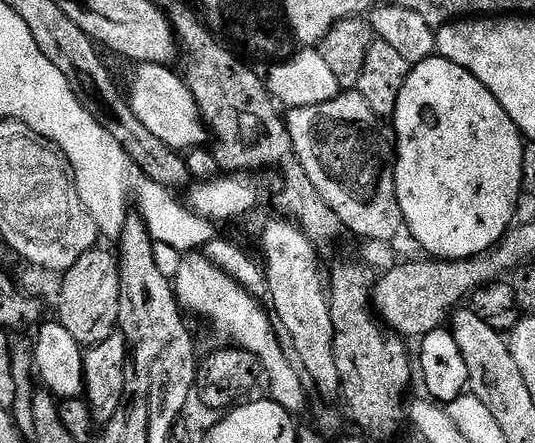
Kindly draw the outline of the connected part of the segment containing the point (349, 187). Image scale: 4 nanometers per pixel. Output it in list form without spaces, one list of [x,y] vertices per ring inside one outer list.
[[[358,91],[340,92],[339,96],[313,107],[297,107],[286,114],[285,120],[296,161],[309,175],[309,183],[317,187],[321,199],[337,211],[337,219],[341,219],[348,234],[356,233],[367,241],[391,241],[404,232],[395,182],[395,130],[384,118],[373,115],[373,107],[365,103]]]

